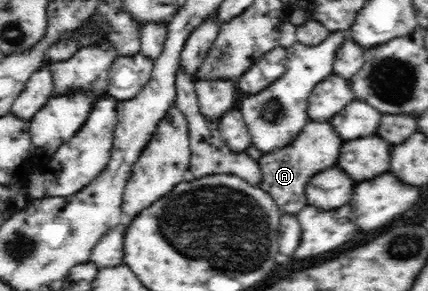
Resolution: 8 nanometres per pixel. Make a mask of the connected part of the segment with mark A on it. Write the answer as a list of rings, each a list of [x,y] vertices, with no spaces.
[[[308,122],[308,126],[304,126],[304,130],[300,132],[300,138],[296,138],[285,148],[270,152],[270,154],[264,153],[258,160],[262,173],[262,182],[258,186],[272,194],[272,198],[276,200],[276,204],[280,206],[282,212],[296,214],[298,210],[302,210],[308,204],[306,196],[304,196],[306,184],[310,182],[310,178],[314,174],[336,164],[340,146],[342,146],[342,142],[340,142],[340,138],[336,138],[336,134],[332,134],[330,122],[324,122],[324,126],[320,126],[320,122]]]

